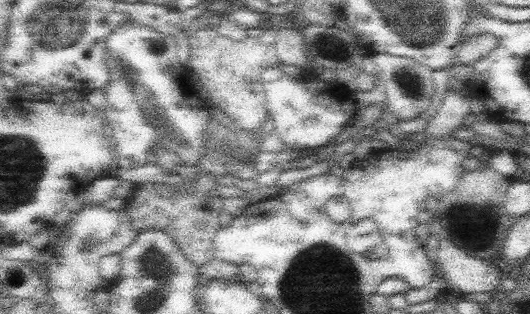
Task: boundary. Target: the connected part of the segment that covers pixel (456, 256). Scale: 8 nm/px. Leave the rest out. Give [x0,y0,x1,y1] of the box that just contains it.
[436,238,503,294]

